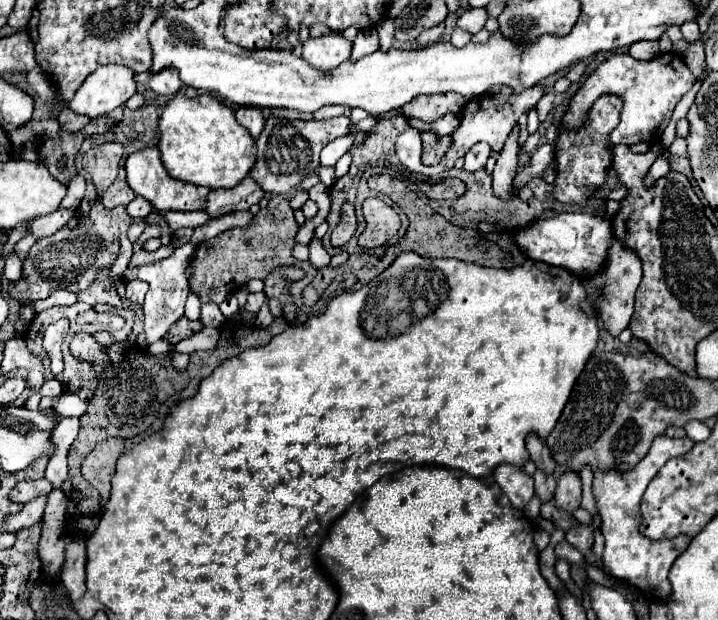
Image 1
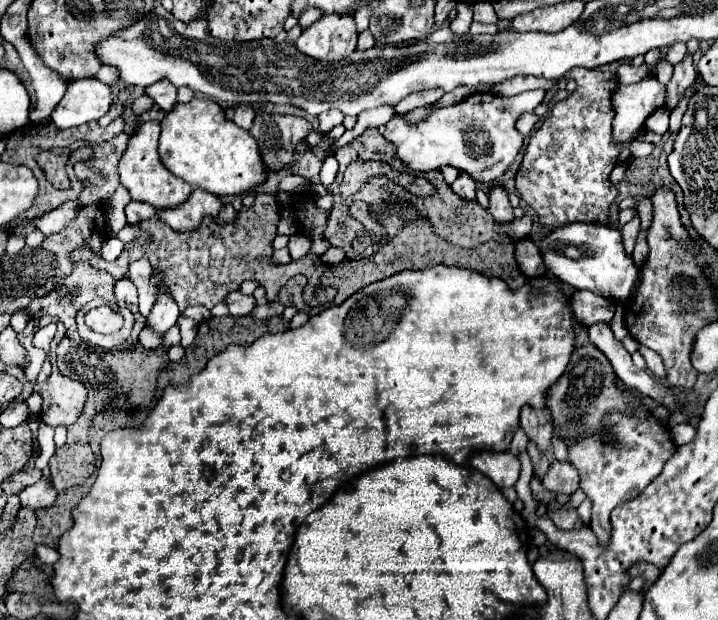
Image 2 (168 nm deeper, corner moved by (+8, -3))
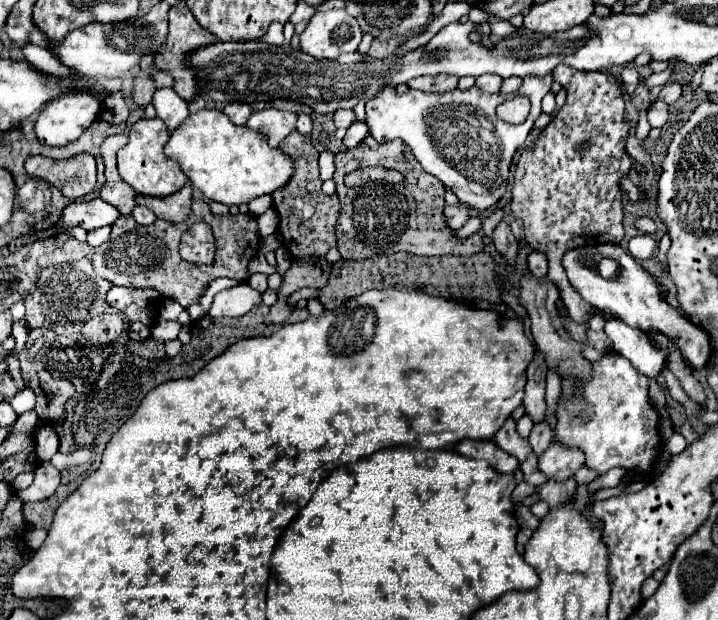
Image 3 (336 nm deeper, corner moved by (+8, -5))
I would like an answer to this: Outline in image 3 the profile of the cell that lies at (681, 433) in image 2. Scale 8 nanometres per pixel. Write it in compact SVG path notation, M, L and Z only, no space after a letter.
M674 432L672 436L670 436L670 440L666 442L666 448L670 450L670 454L680 454L684 448L686 448L686 438L682 436L682 434L678 434L678 432Z

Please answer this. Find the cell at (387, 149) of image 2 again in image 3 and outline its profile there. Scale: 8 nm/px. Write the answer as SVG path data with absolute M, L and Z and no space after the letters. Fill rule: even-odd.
M368 134L360 146L338 152L334 162L334 182L342 204L342 216L338 222L338 250L342 258L364 260L364 256L368 258L372 254L392 252L412 252L418 256L470 256L480 254L486 248L486 242L478 232L460 240L456 236L456 230L448 230L448 224L444 222L444 188L440 186L440 180L436 176L422 170L422 166L414 160L410 148L404 142L392 140L376 144L376 140ZM364 166L384 166L398 170L404 174L406 184L400 188L398 184L364 184L360 188L346 188L344 176L350 170Z

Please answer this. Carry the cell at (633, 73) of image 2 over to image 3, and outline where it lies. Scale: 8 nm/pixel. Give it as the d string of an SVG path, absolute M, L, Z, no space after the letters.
M668 62L668 68L666 68L664 72L650 74L648 78L644 78L644 80L642 80L642 84L644 84L646 88L654 88L654 86L662 86L662 84L666 84L666 82L670 80L670 76L674 74L674 70L676 70L676 64L678 64L678 62Z

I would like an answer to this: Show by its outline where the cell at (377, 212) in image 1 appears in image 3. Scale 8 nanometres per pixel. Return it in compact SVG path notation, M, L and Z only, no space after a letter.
M292 132L280 144L280 150L288 154L294 162L292 178L272 194L274 208L280 214L278 232L282 236L284 246L290 250L294 258L324 258L330 248L336 248L336 222L340 218L340 200L336 194L322 194L320 172L318 172L318 148L312 142L312 136L302 136L300 132Z

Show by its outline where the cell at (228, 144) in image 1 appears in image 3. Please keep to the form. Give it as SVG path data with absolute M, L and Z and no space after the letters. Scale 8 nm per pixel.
M204 108L190 114L170 132L164 154L180 164L192 186L208 200L228 206L240 206L262 194L272 194L292 176L292 160L280 148L270 148L260 132L232 124L226 114L216 108Z

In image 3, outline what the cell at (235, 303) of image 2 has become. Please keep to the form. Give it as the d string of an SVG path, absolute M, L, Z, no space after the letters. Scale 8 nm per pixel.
M246 282L238 284L234 288L222 290L214 296L214 304L210 308L210 316L214 318L236 318L248 314L252 308L256 308L262 302L262 294L250 288Z

